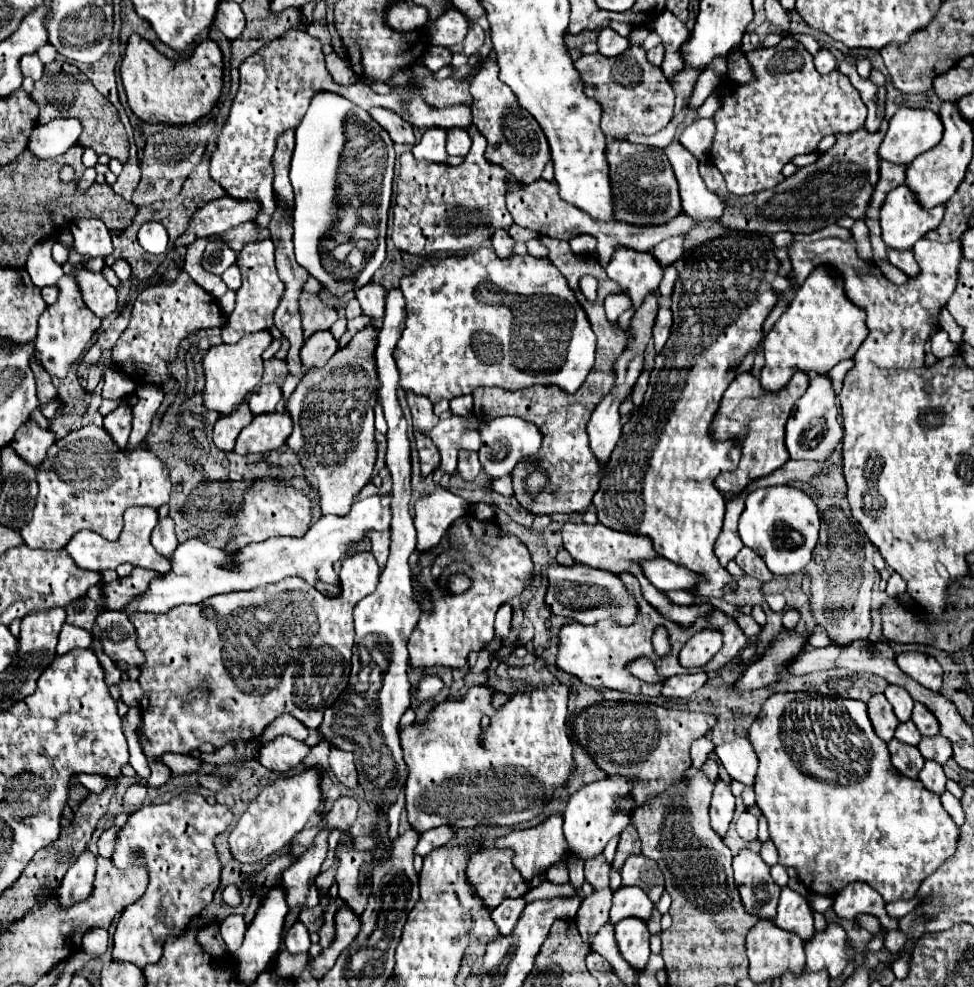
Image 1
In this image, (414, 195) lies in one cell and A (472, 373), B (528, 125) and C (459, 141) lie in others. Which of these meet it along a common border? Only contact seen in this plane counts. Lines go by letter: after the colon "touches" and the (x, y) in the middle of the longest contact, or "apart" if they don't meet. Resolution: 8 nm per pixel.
A: touches (446, 254)
B: touches (488, 161)
C: touches (471, 142)

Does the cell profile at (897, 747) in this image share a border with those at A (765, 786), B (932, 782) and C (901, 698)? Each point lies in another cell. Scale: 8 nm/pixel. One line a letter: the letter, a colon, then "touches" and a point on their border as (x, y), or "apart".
A: touches (896, 768)
B: touches (920, 769)
C: apart

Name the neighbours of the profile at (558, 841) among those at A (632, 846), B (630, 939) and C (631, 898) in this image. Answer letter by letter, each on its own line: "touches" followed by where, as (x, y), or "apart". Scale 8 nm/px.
A: apart
B: apart
C: apart

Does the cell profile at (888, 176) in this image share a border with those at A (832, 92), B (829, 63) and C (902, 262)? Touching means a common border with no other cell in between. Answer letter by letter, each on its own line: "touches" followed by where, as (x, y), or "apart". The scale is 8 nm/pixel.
A: apart
B: apart
C: apart

